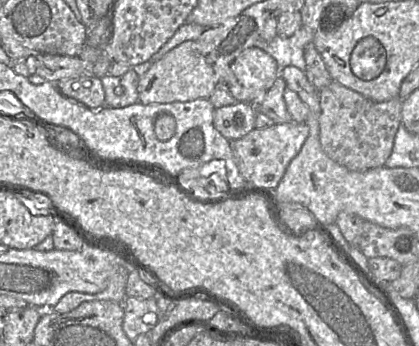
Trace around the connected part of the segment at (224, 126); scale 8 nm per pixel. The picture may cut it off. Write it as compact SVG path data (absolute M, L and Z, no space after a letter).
M237 101L235 104L215 109L213 125L223 137L235 141L255 128L255 118L254 105Z

